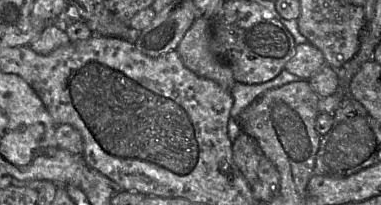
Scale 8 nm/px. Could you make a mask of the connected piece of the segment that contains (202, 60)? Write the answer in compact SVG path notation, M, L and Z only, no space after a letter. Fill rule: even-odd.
M197 18L182 37L175 51L188 70L230 91L236 81L229 65L211 51L211 33L212 19Z

